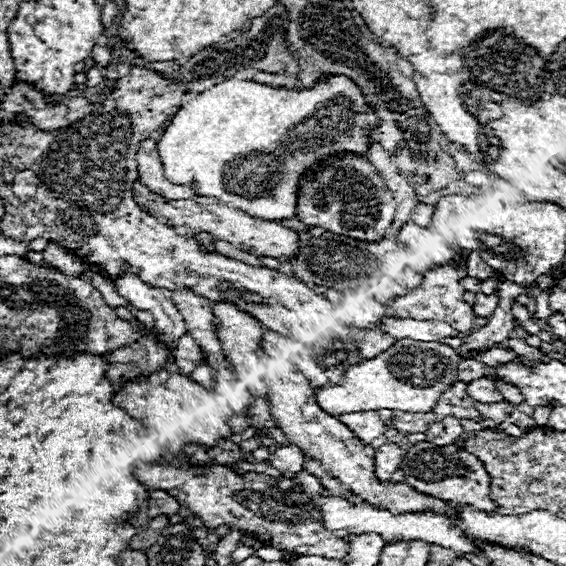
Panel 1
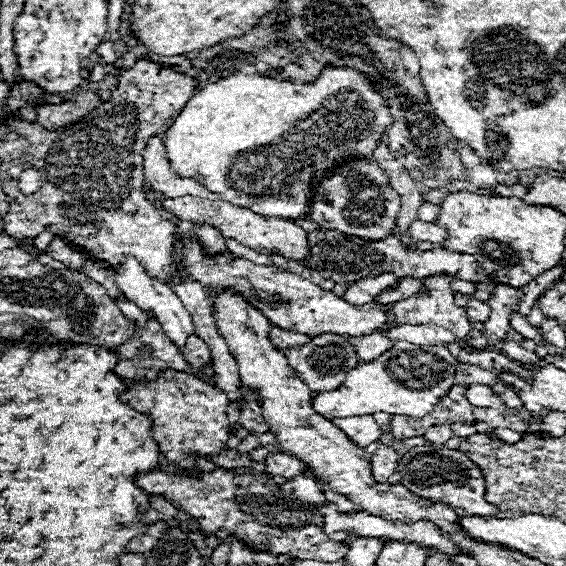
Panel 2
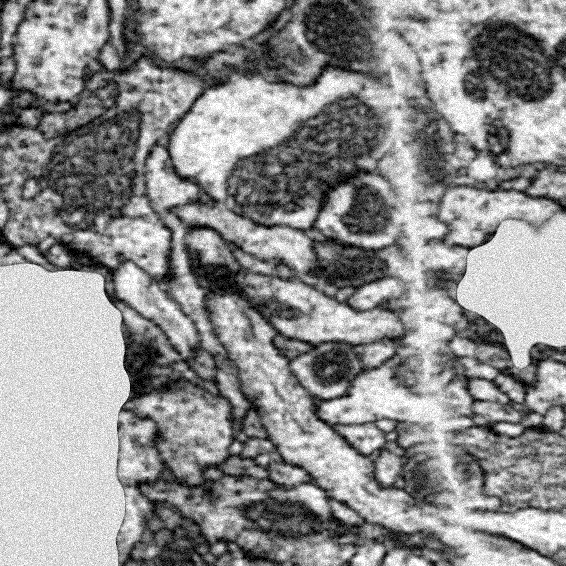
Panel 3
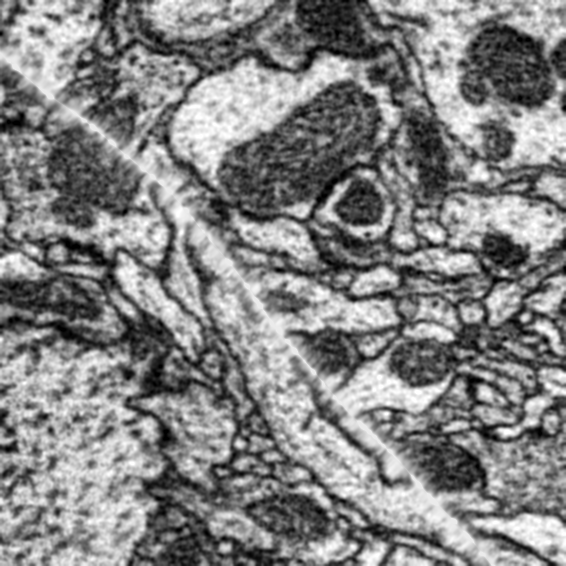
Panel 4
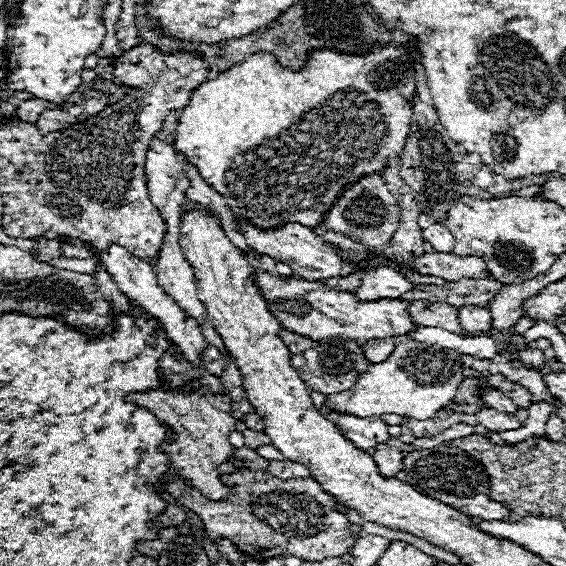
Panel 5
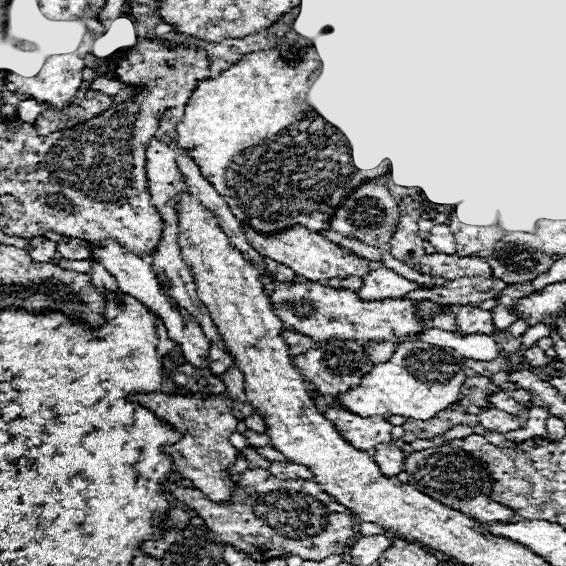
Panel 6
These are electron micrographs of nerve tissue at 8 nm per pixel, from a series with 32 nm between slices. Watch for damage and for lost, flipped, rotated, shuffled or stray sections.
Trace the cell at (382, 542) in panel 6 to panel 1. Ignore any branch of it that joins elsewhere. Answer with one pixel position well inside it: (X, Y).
(365, 556)

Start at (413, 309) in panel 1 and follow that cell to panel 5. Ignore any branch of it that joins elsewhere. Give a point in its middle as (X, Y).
(437, 315)

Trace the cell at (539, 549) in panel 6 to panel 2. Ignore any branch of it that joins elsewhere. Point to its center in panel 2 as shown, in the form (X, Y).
(553, 542)

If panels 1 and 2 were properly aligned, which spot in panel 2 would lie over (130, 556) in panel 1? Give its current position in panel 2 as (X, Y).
(125, 560)

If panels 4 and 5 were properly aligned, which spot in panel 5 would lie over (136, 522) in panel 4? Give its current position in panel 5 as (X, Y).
(132, 518)

